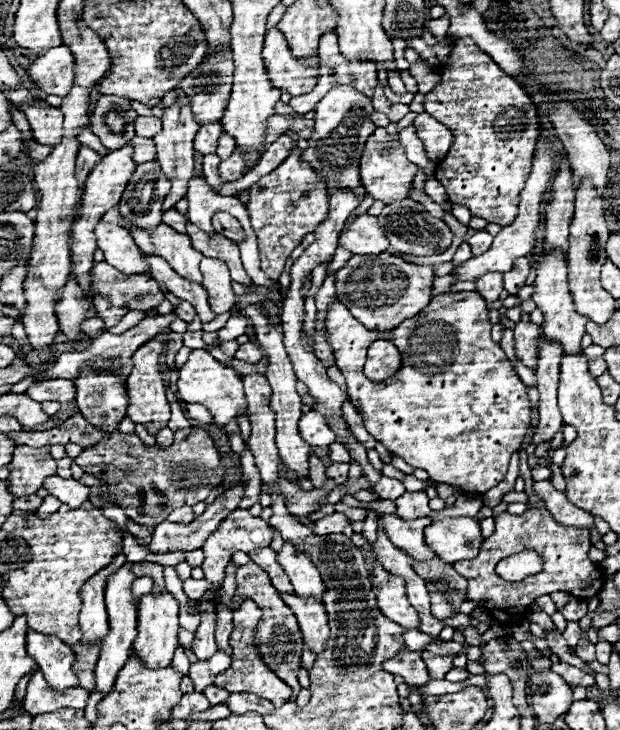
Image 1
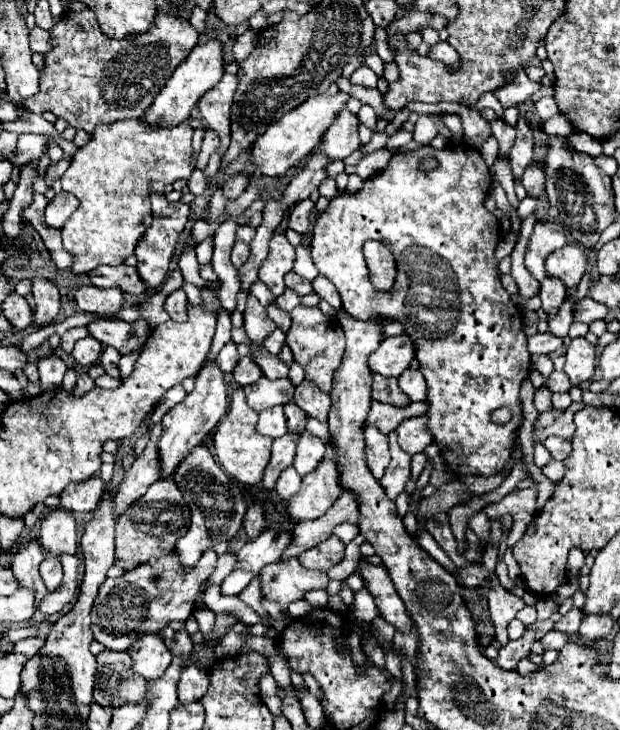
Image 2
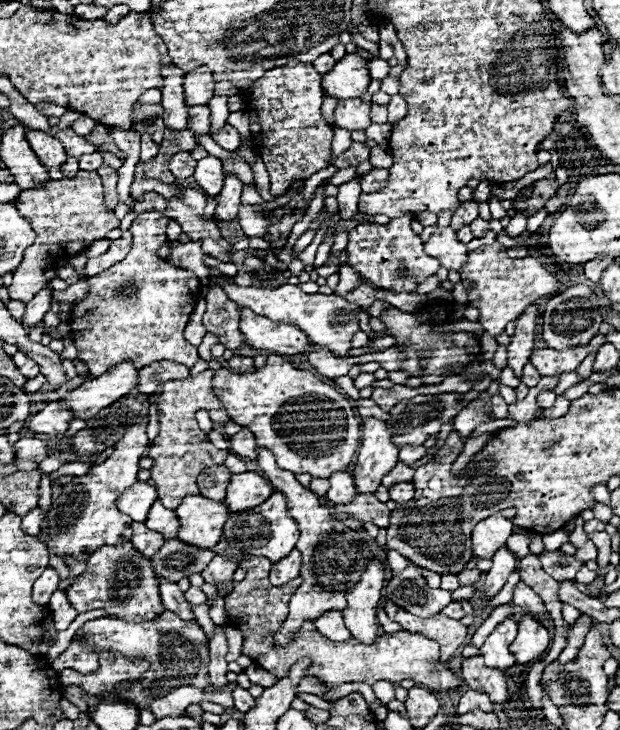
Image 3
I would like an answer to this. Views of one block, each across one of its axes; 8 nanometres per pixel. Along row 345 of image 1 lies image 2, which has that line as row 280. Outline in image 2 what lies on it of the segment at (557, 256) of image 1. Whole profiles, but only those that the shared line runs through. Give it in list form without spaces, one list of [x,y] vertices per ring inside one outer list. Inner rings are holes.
[[[566,244],[564,248],[552,252],[546,258],[546,272],[550,278],[562,280],[568,288],[578,286],[586,266],[586,252],[576,244]]]

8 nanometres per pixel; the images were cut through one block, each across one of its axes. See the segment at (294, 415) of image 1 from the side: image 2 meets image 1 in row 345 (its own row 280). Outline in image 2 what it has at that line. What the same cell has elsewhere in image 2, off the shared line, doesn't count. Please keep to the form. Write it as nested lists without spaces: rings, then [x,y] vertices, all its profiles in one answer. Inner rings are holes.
[[[274,232],[270,240],[270,252],[260,266],[258,280],[264,282],[274,296],[284,292],[284,274],[292,270],[294,264],[294,246],[286,240],[284,234]]]

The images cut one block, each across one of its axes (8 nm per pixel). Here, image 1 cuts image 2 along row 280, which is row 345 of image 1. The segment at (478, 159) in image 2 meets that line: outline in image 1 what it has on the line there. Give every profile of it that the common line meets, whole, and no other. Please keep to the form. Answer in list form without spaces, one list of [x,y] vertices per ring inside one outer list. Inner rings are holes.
[[[458,292],[458,294],[438,294],[430,300],[430,304],[420,312],[416,314],[414,318],[410,320],[404,320],[398,328],[390,330],[390,332],[374,332],[374,330],[366,330],[356,318],[350,316],[350,312],[344,308],[342,302],[332,302],[330,304],[330,310],[326,314],[326,332],[328,332],[328,340],[330,340],[330,346],[336,354],[336,364],[338,368],[342,370],[344,378],[346,378],[346,386],[348,386],[348,398],[352,402],[352,406],[358,410],[358,414],[364,418],[364,426],[368,428],[368,432],[386,446],[386,450],[392,454],[392,456],[398,456],[402,460],[406,460],[410,466],[414,468],[420,468],[420,470],[426,470],[430,474],[430,480],[434,480],[436,484],[450,484],[450,486],[456,486],[460,488],[462,492],[476,492],[476,494],[484,494],[488,492],[490,488],[494,488],[498,482],[504,480],[506,476],[506,470],[508,470],[508,462],[510,462],[510,456],[514,452],[518,452],[524,436],[526,436],[526,430],[530,426],[530,402],[528,402],[528,396],[526,396],[526,386],[522,384],[522,380],[518,378],[518,374],[514,372],[510,360],[506,358],[504,350],[500,348],[500,344],[496,344],[490,336],[490,330],[492,330],[492,324],[488,320],[488,306],[486,302],[482,300],[482,296],[478,292]],[[374,340],[390,340],[402,354],[402,366],[400,370],[388,378],[388,380],[382,380],[382,382],[372,382],[364,376],[362,372],[362,362],[366,362],[366,352],[370,348],[370,344]]]

